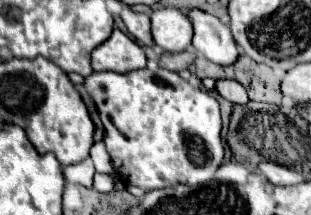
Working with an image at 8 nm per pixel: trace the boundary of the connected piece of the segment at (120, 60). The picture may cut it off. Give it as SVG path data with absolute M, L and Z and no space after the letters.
M118 28L110 34L110 38L92 50L92 70L116 70L130 72L146 66L146 56L142 48L122 34Z

